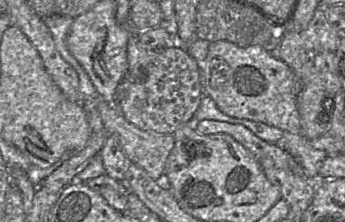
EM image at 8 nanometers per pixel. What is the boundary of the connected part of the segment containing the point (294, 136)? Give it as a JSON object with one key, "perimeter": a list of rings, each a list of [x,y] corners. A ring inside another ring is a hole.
{"perimeter":[[[284,132],[280,144],[304,169],[304,177],[317,180],[319,169],[327,154],[311,146],[301,133]]]}

